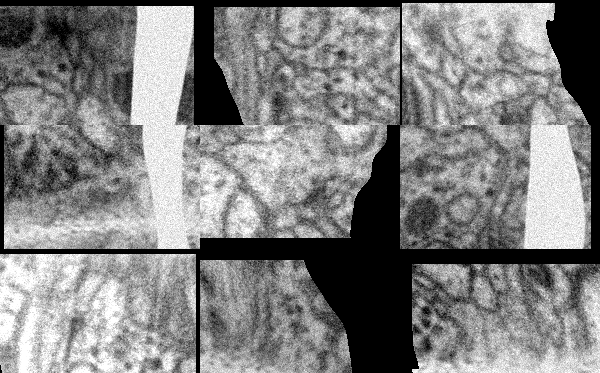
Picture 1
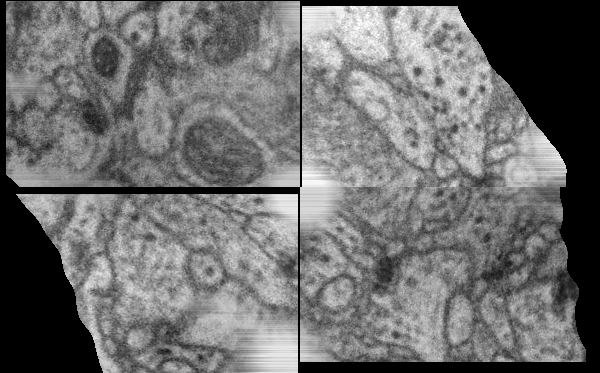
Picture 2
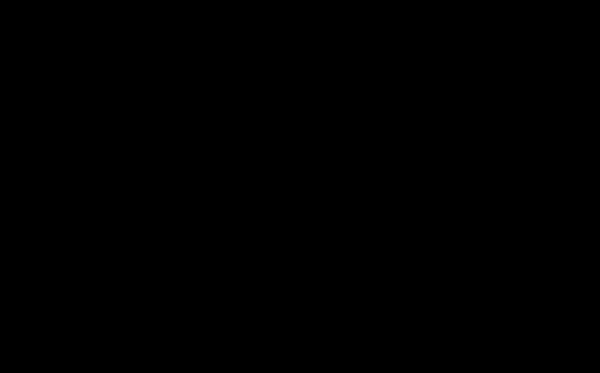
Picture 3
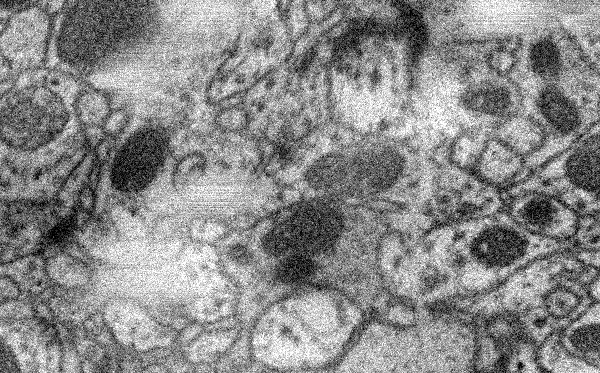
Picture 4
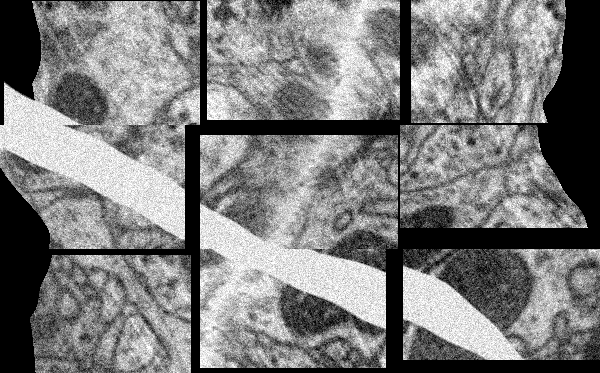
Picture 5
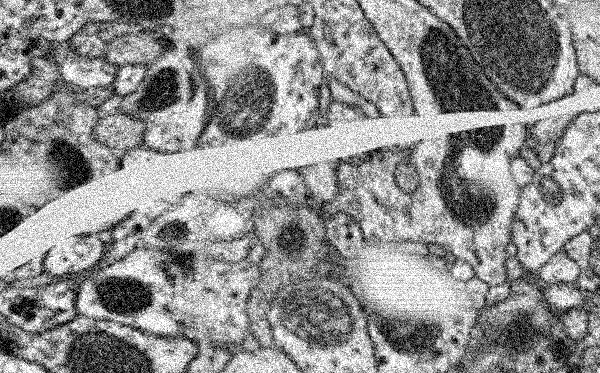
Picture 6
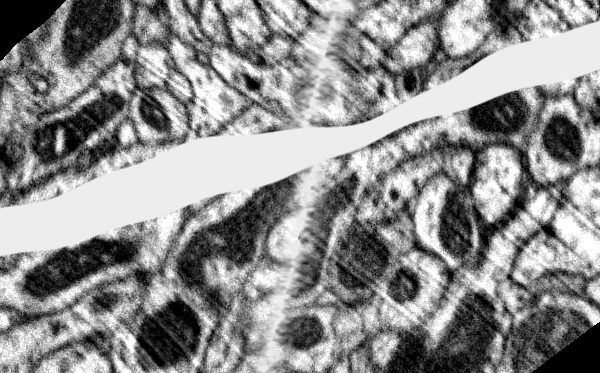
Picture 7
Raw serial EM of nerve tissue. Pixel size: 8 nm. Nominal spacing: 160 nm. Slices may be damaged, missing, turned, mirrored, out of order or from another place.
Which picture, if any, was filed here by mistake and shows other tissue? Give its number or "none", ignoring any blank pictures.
7

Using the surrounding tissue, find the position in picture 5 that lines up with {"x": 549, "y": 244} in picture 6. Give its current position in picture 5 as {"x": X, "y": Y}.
{"x": 264, "y": 363}

